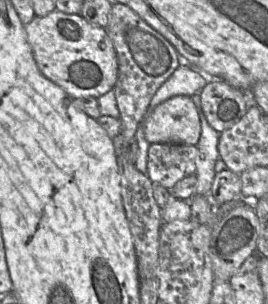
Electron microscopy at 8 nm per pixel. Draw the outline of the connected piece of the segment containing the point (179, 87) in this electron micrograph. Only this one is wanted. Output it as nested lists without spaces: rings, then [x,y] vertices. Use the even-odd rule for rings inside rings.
[[[181,64],[157,90],[150,102],[148,112],[171,97],[179,95],[191,97],[200,94],[203,87],[211,81],[214,81],[214,78],[204,78],[195,67]]]

